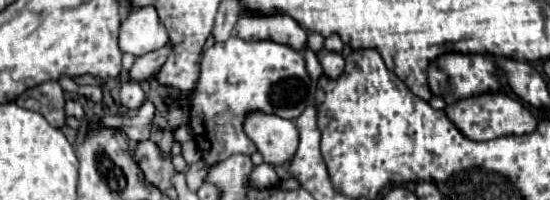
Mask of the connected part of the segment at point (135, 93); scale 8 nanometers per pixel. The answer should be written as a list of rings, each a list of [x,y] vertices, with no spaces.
[[[135,81],[123,83],[119,97],[121,97],[121,105],[125,105],[127,109],[139,109],[147,99],[143,89],[141,89],[141,85],[135,83]]]

